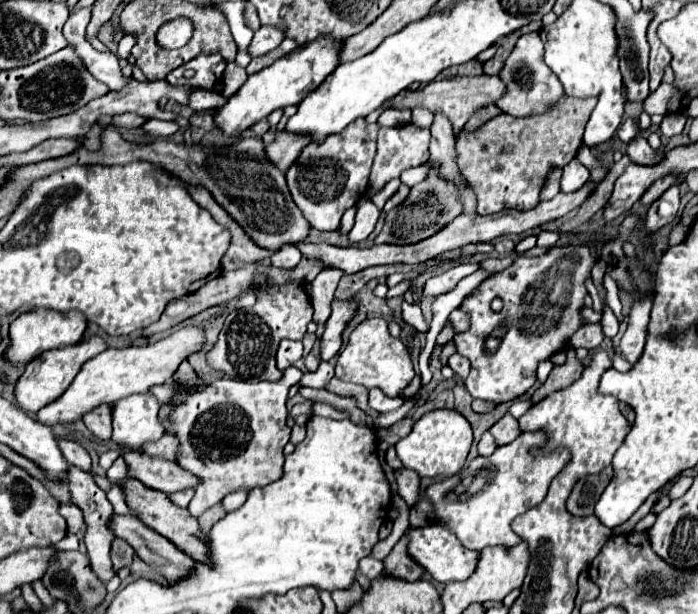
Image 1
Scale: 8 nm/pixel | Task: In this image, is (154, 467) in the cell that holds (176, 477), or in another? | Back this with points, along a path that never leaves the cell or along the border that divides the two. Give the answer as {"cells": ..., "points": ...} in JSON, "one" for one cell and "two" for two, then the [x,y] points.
{"cells":"one","points":[[174,468]]}

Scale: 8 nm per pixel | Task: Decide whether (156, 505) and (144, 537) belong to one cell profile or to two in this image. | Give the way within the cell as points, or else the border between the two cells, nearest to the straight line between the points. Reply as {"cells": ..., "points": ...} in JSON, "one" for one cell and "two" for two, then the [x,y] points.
{"cells":"two","points":[[131,515],[136,515],[148,528],[152,528],[158,534],[165,536],[195,561]]}

